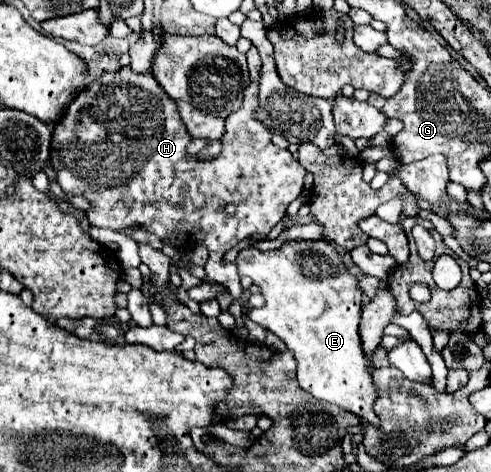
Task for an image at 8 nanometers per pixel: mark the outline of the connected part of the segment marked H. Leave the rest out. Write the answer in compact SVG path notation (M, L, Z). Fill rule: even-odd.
M255 47L249 49L247 53L247 63L249 63L249 87L245 89L245 97L243 97L243 103L241 103L241 109L235 111L233 115L227 117L227 125L225 125L225 133L221 137L221 153L213 159L199 159L197 155L189 155L187 153L187 143L193 139L183 123L183 119L179 117L179 111L177 111L177 105L173 99L169 99L169 95L161 89L161 85L151 77L151 75L139 75L139 73L133 73L131 67L121 67L119 71L115 73L103 73L101 75L101 81L93 81L89 83L67 107L65 115L61 121L55 123L55 129L53 129L53 143L51 143L51 149L49 149L49 165L53 167L53 171L57 173L57 181L61 185L61 189L67 193L67 195L81 195L89 201L91 209L87 211L87 219L93 227L107 227L111 231L125 231L125 229L145 229L153 235L157 235L165 245L171 245L171 247L185 247L185 245L191 245L191 243L199 243L203 247L207 247L209 251L209 259L211 261L221 261L223 255L233 249L239 241L251 237L251 235L261 235L261 237L267 237L267 233L287 215L287 205L299 197L303 193L303 177L305 177L305 169L301 167L299 161L293 159L293 155L287 151L287 149L279 149L271 143L271 131L255 119L255 109L257 109L257 79L261 75L261 57L257 53Z

